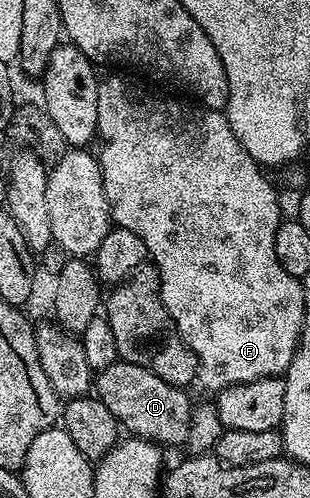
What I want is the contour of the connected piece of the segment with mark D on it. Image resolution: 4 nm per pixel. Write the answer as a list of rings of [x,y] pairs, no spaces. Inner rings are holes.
[[[122,359],[97,371],[94,376],[96,399],[106,406],[106,410],[110,410],[110,414],[114,414],[121,429],[133,437],[161,446],[183,445],[187,441],[194,407],[193,401],[188,401],[188,394],[185,389],[170,386],[170,382],[162,382],[158,374]]]

